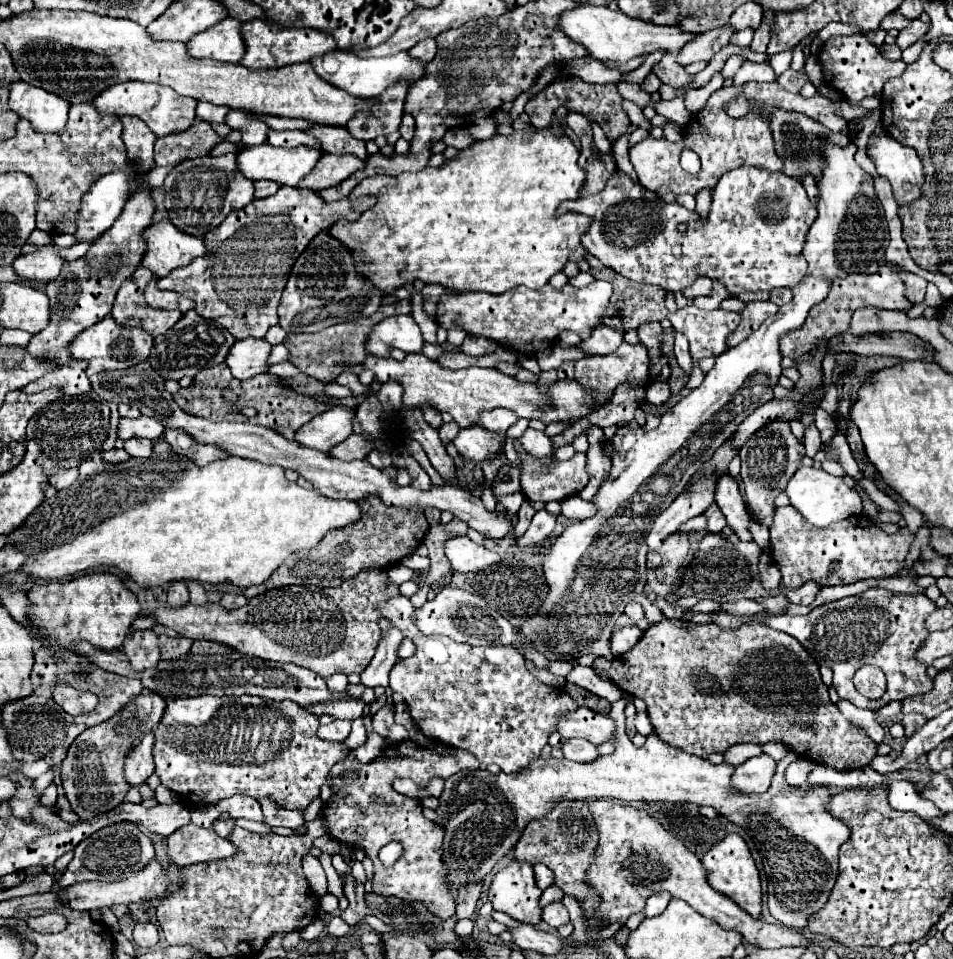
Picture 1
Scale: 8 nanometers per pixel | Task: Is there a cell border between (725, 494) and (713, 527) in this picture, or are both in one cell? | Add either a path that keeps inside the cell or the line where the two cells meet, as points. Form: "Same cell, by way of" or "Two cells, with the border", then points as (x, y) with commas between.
Two cells, with the border (715, 503), (718, 504), (718, 507), (720, 507), (720, 509), (722, 510), (722, 513), (726, 518), (727, 524)

